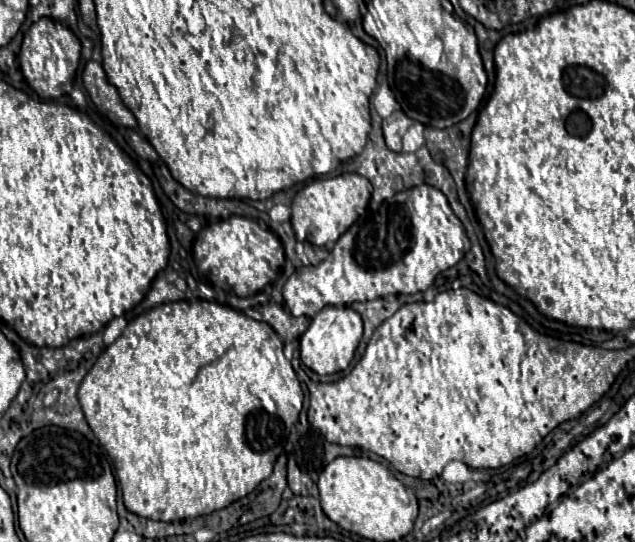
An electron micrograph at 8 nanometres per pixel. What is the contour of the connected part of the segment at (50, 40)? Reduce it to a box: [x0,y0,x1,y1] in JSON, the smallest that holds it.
[19,17,81,99]

